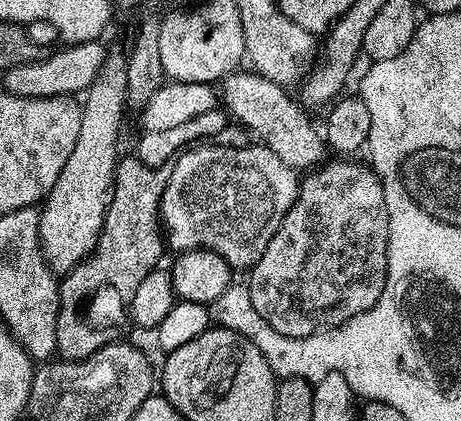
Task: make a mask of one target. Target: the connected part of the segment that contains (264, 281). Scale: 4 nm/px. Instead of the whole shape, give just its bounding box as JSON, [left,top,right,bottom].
[248,159,388,338]

